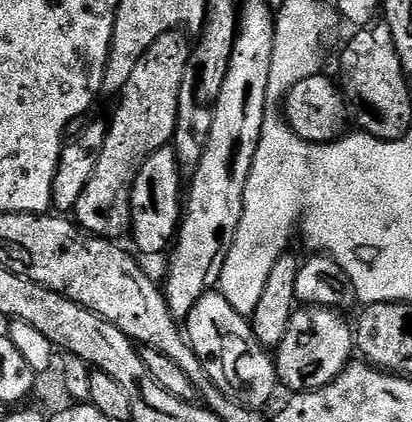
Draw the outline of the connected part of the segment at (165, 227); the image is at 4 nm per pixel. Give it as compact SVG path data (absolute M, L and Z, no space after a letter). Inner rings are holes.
M173 149L158 150L146 157L144 168L136 176L130 201L130 229L133 249L139 255L158 254L175 241L184 213L184 175Z

